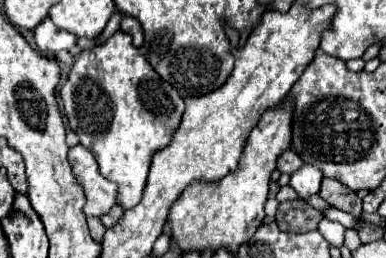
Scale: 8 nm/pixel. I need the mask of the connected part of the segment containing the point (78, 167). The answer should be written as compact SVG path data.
M82 145L72 147L68 153L68 159L86 195L84 213L92 217L102 217L112 209L112 205L116 205L118 185L100 175L94 155Z

